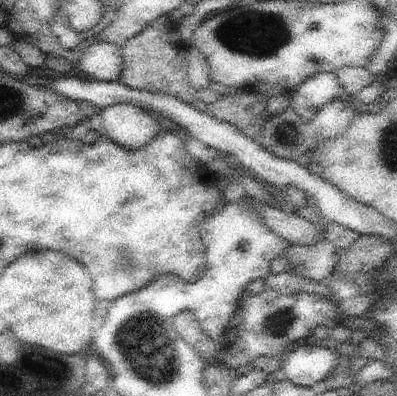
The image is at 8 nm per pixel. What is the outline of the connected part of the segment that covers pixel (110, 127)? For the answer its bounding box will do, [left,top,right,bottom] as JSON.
[99,103,161,149]

